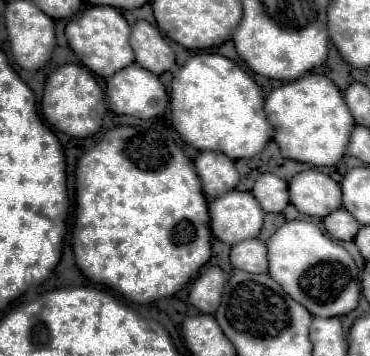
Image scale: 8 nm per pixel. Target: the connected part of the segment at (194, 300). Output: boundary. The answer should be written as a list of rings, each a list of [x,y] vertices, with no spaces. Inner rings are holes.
[[[211,266],[191,284],[189,302],[203,314],[213,314],[221,302],[223,286],[225,272],[219,266]]]

